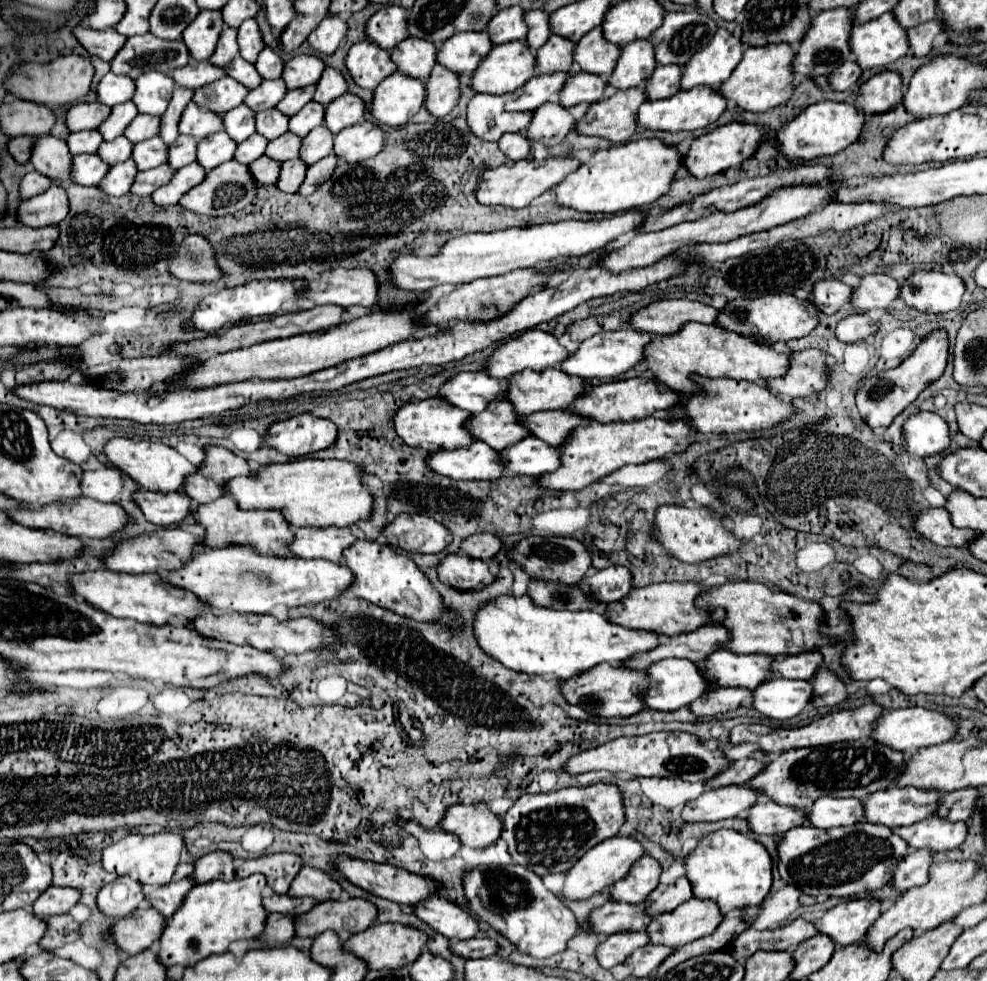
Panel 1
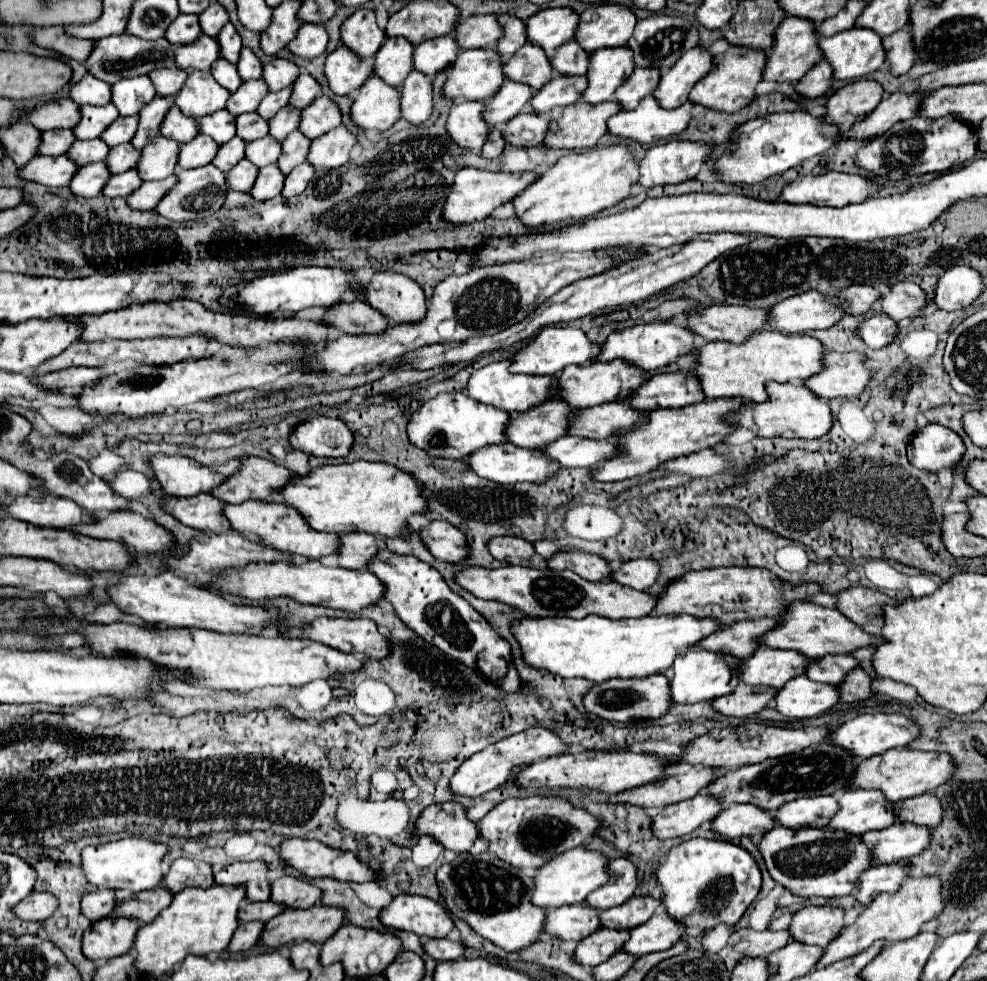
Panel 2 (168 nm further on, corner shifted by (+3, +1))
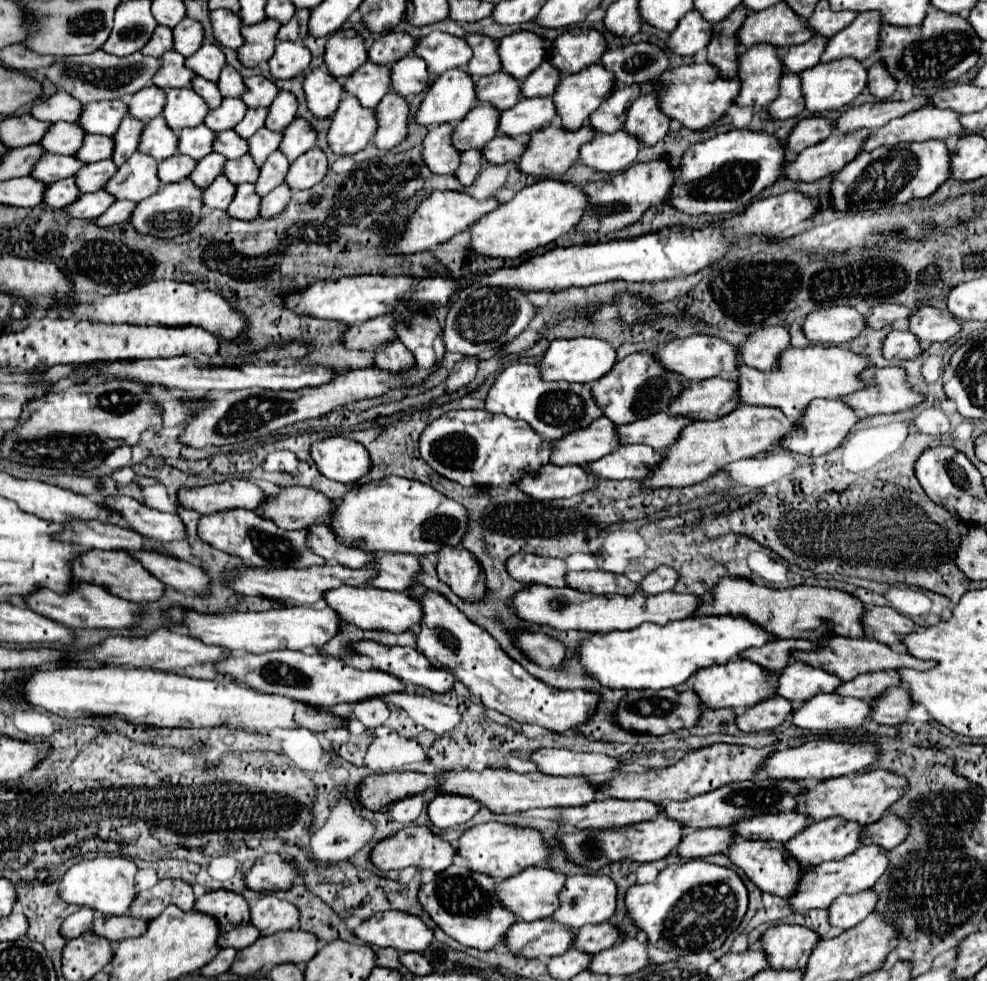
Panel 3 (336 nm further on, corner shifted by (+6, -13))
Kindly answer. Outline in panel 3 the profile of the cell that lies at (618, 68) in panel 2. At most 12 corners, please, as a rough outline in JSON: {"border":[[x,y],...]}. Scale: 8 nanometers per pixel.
{"border":[[602,64],[562,78],[554,104],[566,130],[582,128],[612,94]]}

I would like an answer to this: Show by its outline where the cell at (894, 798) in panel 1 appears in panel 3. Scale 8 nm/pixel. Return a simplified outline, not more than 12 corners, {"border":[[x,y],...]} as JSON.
{"border":[[812,822],[786,848],[802,866],[862,846],[862,824]]}

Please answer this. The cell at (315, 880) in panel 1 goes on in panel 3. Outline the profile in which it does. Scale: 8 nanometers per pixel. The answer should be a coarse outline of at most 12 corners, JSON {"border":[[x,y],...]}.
{"border":[[272,894],[252,904],[262,936],[294,930],[300,910]]}

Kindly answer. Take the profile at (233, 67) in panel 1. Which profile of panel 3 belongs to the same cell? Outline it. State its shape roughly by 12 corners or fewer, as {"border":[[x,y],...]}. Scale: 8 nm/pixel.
{"border":[[194,78],[192,88],[206,98],[210,108],[218,108],[224,100],[214,82]]}

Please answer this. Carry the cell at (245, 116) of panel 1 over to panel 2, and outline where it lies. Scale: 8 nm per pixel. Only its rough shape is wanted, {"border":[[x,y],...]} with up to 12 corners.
{"border":[[227,110],[197,120],[197,130],[221,146],[235,136]]}

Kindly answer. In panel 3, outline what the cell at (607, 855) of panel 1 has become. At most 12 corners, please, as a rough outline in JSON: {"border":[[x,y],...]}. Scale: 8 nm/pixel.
{"border":[[536,866],[500,882],[498,896],[518,920],[560,908],[568,876]]}

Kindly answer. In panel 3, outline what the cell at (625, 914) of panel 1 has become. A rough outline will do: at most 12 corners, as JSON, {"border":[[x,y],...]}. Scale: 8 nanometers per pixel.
{"border":[[552,918],[516,922],[506,946],[526,958],[572,948],[574,930]]}

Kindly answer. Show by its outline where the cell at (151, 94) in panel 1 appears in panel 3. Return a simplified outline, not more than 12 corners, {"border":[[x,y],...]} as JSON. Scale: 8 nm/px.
{"border":[[86,104],[78,122],[88,134],[114,136],[128,104]]}

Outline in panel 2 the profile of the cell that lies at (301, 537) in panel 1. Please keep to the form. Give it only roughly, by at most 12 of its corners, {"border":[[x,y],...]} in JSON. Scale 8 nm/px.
{"border":[[365,532],[341,534],[339,566],[367,568],[381,550]]}

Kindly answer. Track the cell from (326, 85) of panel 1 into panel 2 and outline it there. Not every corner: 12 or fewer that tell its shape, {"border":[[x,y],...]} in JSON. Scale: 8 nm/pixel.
{"border":[[301,72],[293,82],[289,106],[303,110],[321,86],[311,74]]}

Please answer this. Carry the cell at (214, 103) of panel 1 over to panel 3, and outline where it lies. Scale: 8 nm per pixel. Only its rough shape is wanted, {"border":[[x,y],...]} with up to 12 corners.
{"border":[[190,88],[166,90],[174,132],[204,124],[210,108]]}

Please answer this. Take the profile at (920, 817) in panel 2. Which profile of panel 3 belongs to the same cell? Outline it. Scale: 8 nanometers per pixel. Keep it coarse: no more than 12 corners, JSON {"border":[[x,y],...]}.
{"border":[[886,814],[864,826],[864,844],[892,850],[910,834],[910,824]]}

